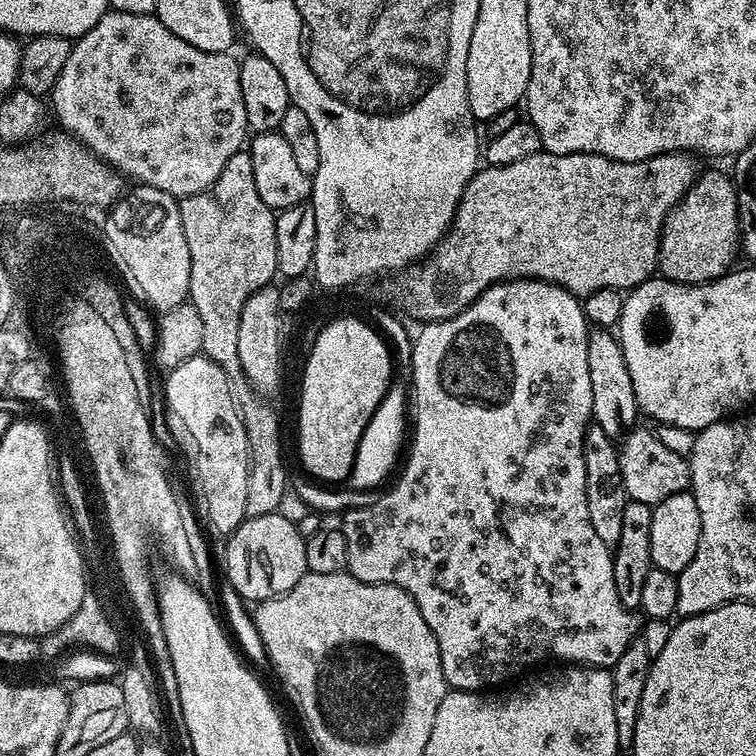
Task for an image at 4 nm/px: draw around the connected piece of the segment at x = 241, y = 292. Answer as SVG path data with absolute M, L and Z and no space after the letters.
M241 150L234 154L234 158L230 158L230 162L226 162L226 166L222 170L222 174L218 174L218 178L212 184L212 187L206 192L199 192L193 196L183 197L179 201L180 217L182 218L182 230L186 234L186 246L190 246L190 286L188 294L190 302L198 310L198 315L202 317L202 346L201 353L210 358L210 362L214 362L218 366L218 370L222 370L222 374L226 374L226 382L230 382L230 398L234 398L234 406L238 410L238 414L244 423L246 432L246 442L248 443L248 485L246 486L246 517L261 516L262 514L270 514L277 511L279 502L284 492L289 491L288 472L284 469L284 452L280 449L280 420L276 417L274 409L268 405L269 401L260 393L252 389L252 385L248 383L246 374L242 370L242 361L238 359L238 318L242 318L242 306L246 306L246 298L250 298L250 294L254 294L259 288L269 287L273 283L272 276L277 275L276 270L276 212L266 206L266 202L262 202L262 198L258 194L258 189L254 186L254 162L250 162L250 154L246 150Z

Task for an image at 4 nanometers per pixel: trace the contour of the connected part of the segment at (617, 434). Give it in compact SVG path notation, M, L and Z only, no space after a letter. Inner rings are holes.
M593 327L586 342L586 362L590 365L590 390L592 391L592 418L602 426L614 441L624 437L637 427L636 416L641 415L638 398L634 398L634 382L630 382L630 370L626 367L626 354L622 354L619 339L603 327Z

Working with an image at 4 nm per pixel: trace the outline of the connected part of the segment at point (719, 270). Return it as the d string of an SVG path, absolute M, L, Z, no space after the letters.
M701 171L664 219L664 229L660 235L659 275L675 284L710 284L733 271L739 248L736 185L727 171Z

